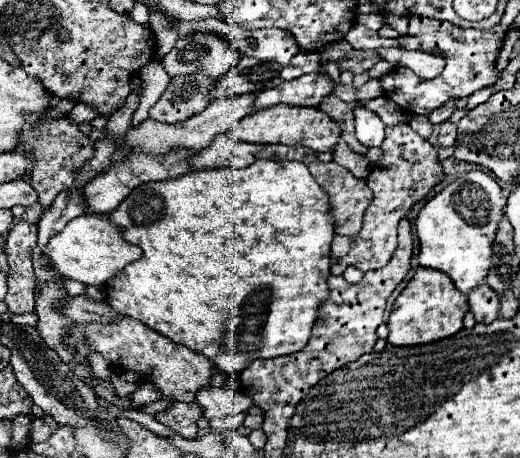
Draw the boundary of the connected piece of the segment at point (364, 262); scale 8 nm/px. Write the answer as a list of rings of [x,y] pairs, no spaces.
[[[396,123],[396,125],[388,125],[386,127],[386,139],[380,145],[382,149],[382,157],[378,163],[374,163],[370,175],[366,177],[368,187],[374,193],[372,203],[368,205],[366,213],[364,213],[364,223],[362,229],[356,237],[346,237],[335,234],[330,245],[330,271],[334,275],[342,275],[344,269],[348,265],[358,267],[360,271],[372,271],[372,269],[380,269],[388,263],[388,259],[392,257],[394,249],[396,249],[396,227],[398,221],[402,217],[408,215],[408,211],[412,209],[412,205],[420,199],[424,199],[428,195],[428,191],[442,179],[442,167],[438,163],[438,151],[434,145],[430,145],[426,139],[422,139],[416,131],[410,129],[408,123]]]

